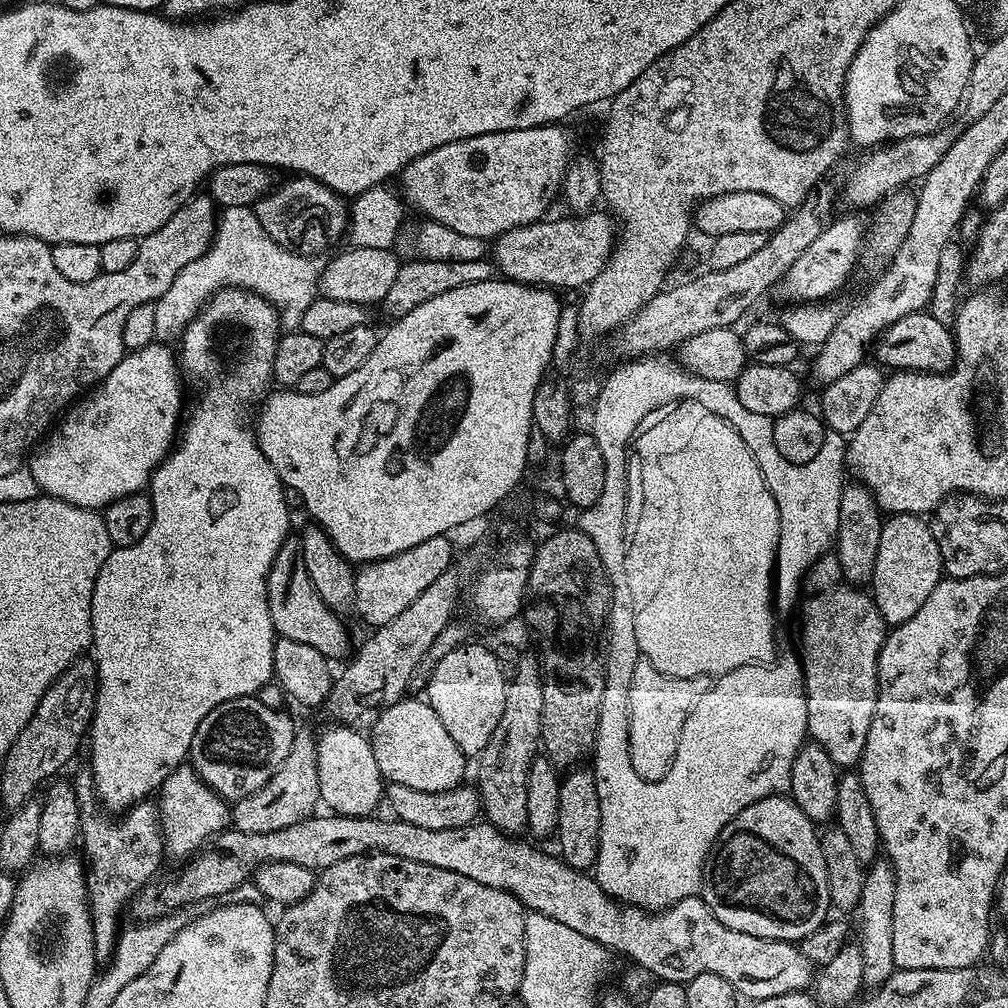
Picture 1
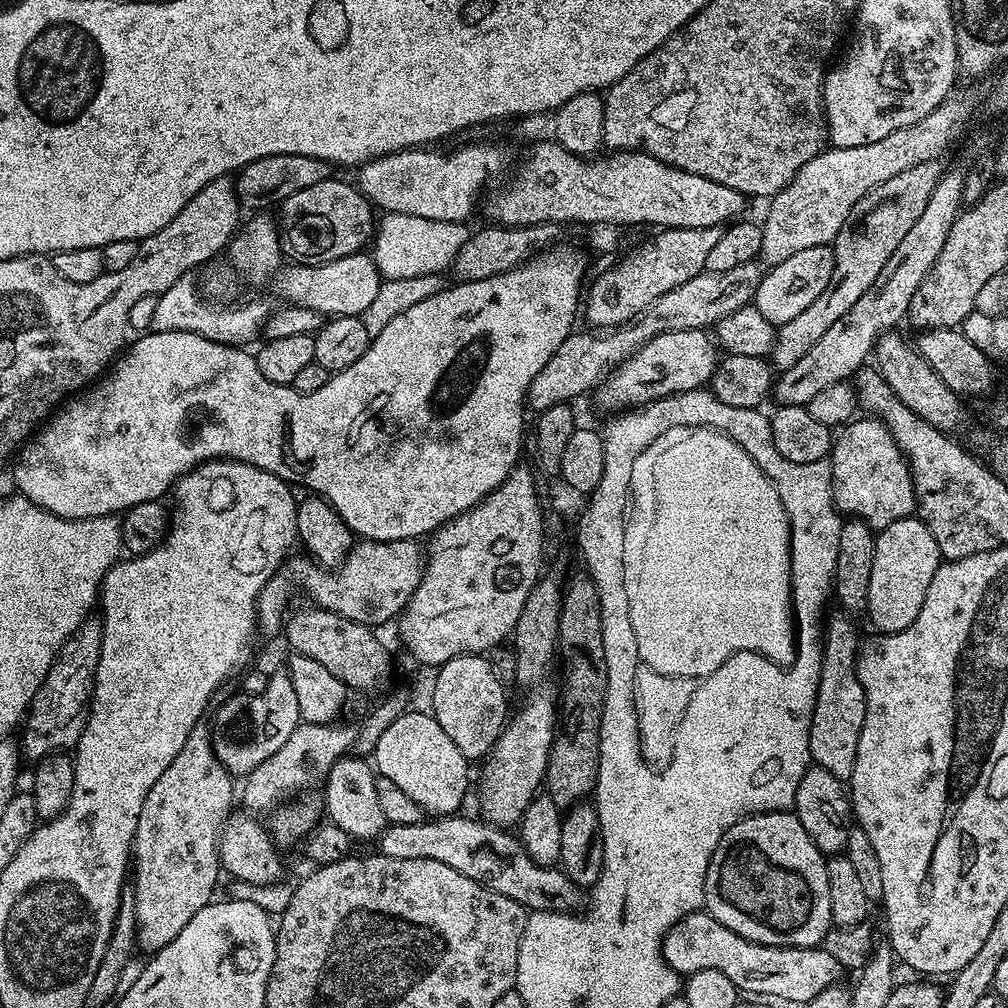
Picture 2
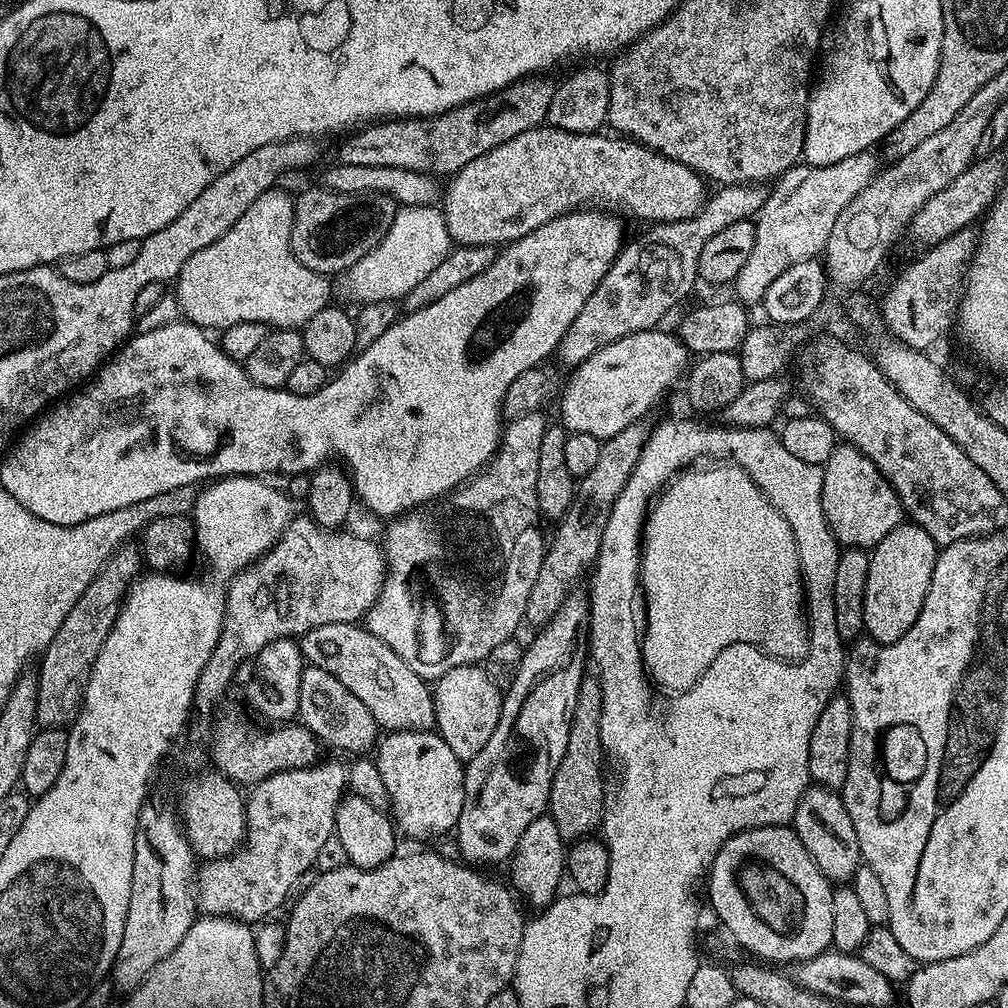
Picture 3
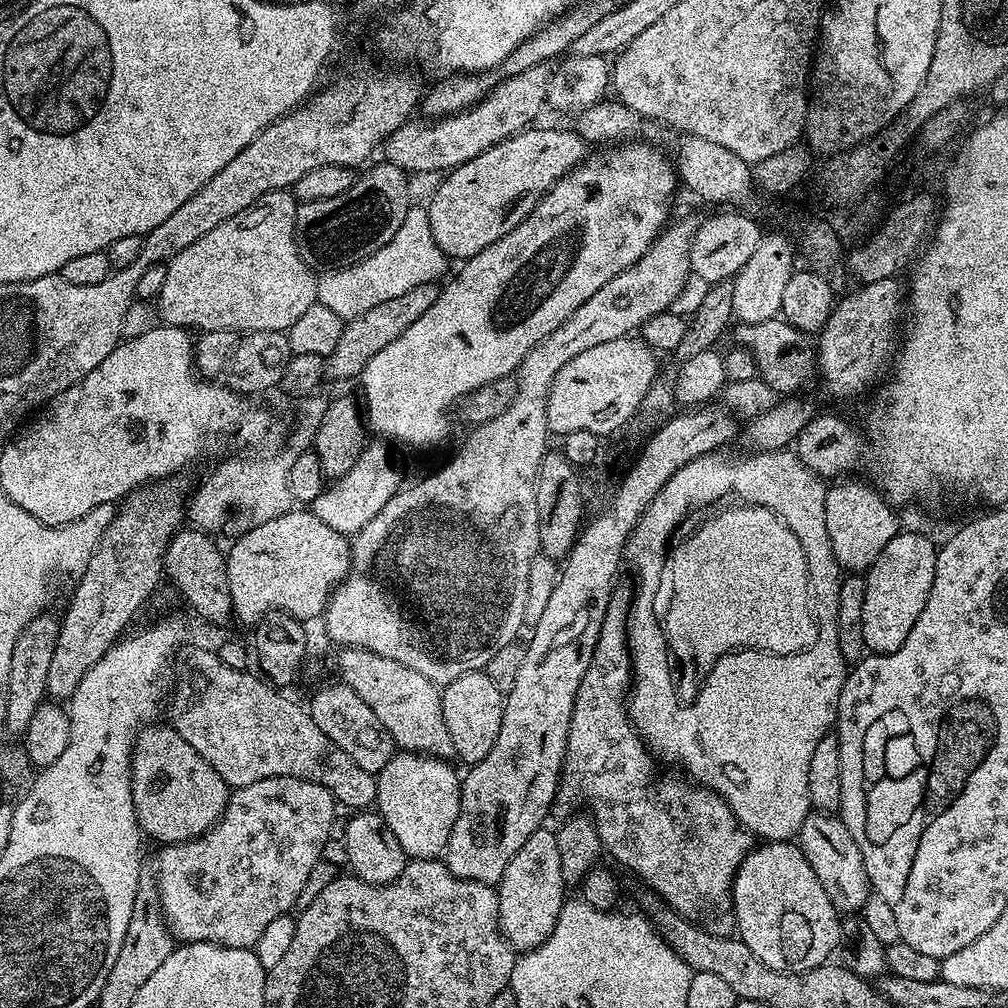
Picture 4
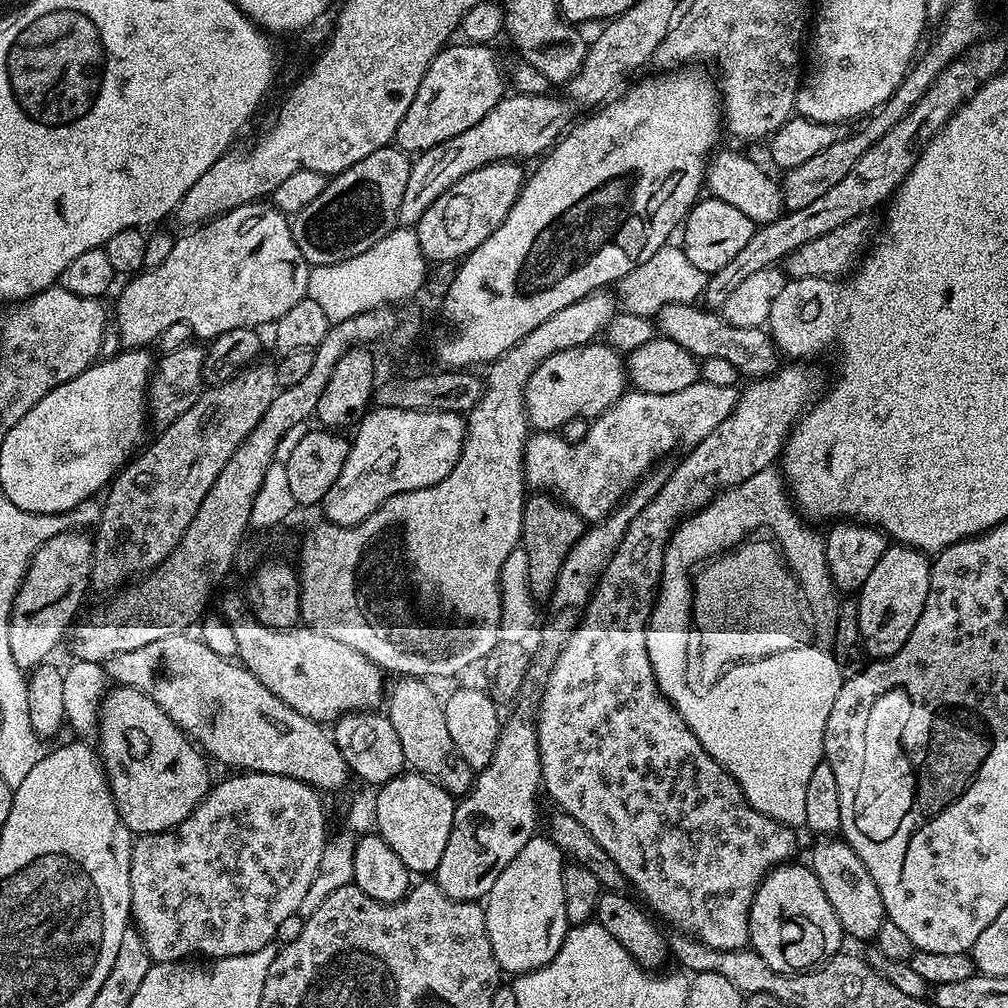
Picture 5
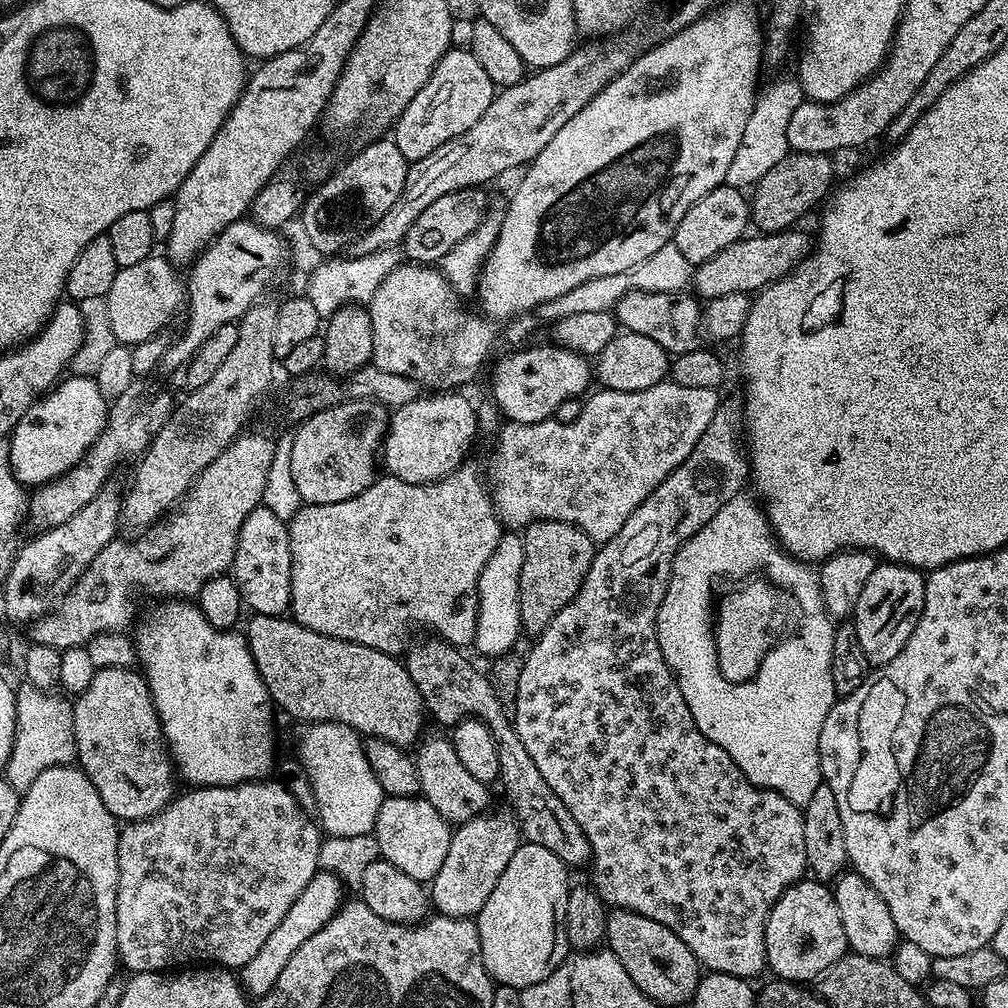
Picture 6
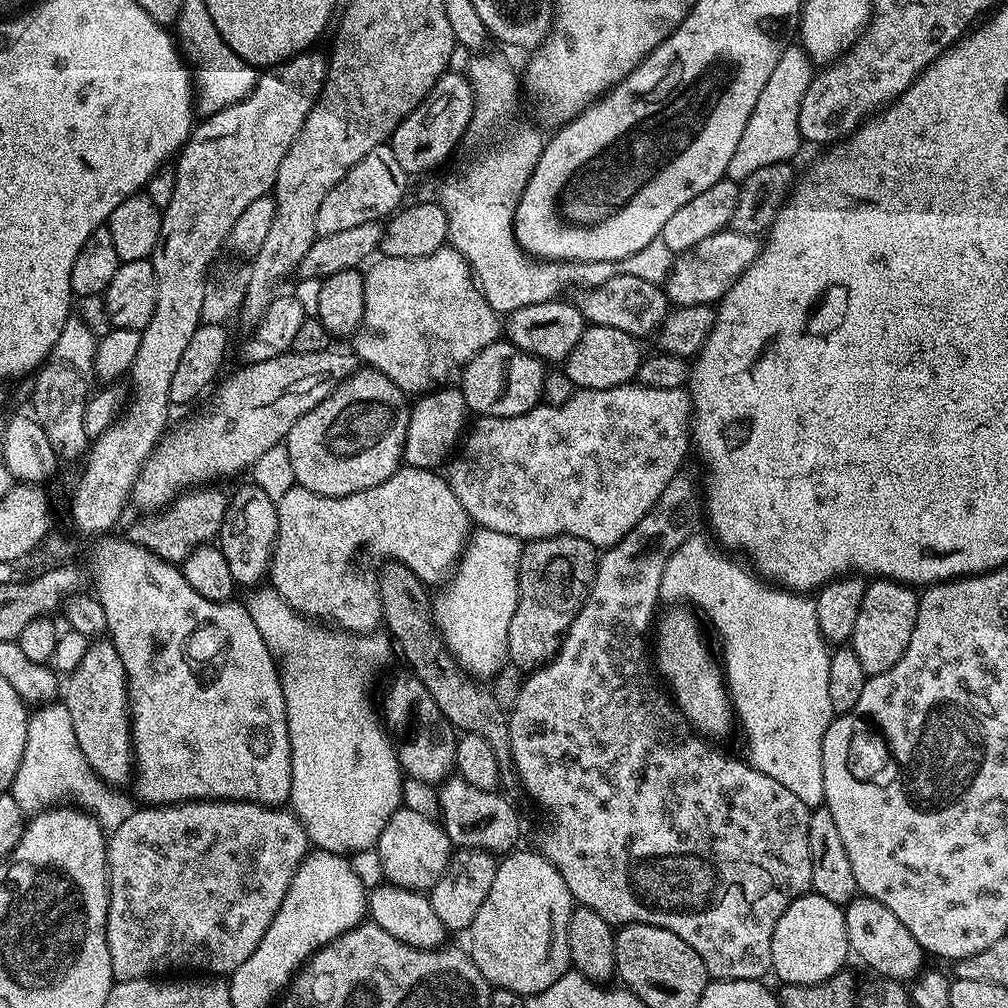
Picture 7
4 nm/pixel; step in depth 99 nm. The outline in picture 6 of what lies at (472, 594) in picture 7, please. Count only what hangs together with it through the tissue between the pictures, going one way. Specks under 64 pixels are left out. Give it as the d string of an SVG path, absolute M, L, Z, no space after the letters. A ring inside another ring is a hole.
M520 534L501 535L500 542L490 562L480 575L478 594L480 595L480 619L476 626L474 648L488 658L511 653L512 640L522 636L520 626L520 575L524 557L524 537Z

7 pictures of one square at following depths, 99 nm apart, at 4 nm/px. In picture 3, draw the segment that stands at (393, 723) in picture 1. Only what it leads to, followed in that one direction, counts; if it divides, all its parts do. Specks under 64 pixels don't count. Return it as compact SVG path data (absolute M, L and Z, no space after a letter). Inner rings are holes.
M434 730L387 733L379 741L374 752L374 759L378 766L378 774L382 774L382 782L390 794L392 803L390 815L403 835L405 832L412 840L432 840L435 836L446 835L447 832L449 835L455 829L464 805L465 765L450 751L450 746L446 746L446 742L442 742L438 733Z

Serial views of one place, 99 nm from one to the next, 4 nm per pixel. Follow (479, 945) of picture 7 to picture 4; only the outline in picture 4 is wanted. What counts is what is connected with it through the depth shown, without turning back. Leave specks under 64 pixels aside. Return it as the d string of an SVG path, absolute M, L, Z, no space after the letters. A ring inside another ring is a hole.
M541 826L522 842L518 854L510 858L496 888L500 935L508 939L508 945L517 953L529 952L550 938L558 914L566 903L564 891L566 885L562 878L562 861L558 859L558 838L551 827Z

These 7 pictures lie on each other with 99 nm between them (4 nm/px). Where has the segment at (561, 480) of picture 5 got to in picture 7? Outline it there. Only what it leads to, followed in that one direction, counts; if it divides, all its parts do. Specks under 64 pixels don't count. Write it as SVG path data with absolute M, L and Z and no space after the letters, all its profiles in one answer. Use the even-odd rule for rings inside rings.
M637 382L623 384L610 390L590 390L581 388L576 390L568 403L560 406L552 406L541 402L526 414L518 414L510 418L501 416L481 416L471 425L470 431L463 437L458 451L451 457L447 465L446 479L448 485L454 490L454 494L466 510L473 525L480 528L489 528L502 534L510 534L515 540L527 542L541 540L551 536L573 536L574 538L586 538L586 542L593 544L597 550L613 548L658 502L660 495L670 486L670 482L681 475L684 459L690 452L690 433L692 431L692 398L683 387L676 389L648 388Z

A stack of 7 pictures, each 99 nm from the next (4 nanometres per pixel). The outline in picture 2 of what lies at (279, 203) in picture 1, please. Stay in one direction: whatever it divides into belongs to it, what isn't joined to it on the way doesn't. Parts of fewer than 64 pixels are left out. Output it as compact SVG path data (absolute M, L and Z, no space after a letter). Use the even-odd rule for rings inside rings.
M339 178L317 182L307 190L290 194L279 205L278 231L283 247L293 261L302 264L325 264L365 251L378 227L378 216L373 206L355 183Z

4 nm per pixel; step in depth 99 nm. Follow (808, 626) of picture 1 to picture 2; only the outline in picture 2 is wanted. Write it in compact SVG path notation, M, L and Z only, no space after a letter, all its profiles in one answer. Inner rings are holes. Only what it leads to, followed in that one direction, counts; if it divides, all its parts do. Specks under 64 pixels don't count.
M839 615L833 620L831 617L822 632L824 657L820 667L816 705L810 722L808 755L815 767L830 770L834 778L848 782L854 774L858 738L862 735L862 722L866 718L866 694L862 682L858 682L856 673L856 657L860 650L862 636L856 633L856 628L848 621L851 619L847 615Z

